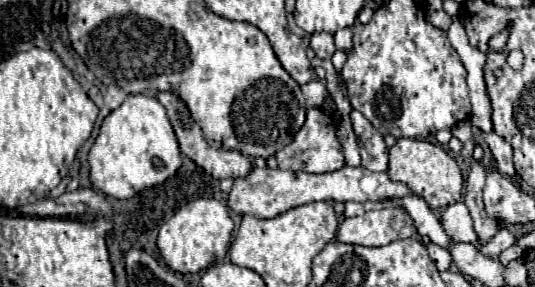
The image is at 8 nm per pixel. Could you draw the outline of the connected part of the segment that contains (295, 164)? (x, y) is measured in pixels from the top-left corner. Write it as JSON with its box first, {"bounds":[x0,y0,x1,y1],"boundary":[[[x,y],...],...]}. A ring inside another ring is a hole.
{"bounds":[276,107,344,173],"boundary":[[[322,107],[308,109],[304,125],[294,135],[292,143],[276,153],[276,161],[278,161],[278,169],[306,171],[306,173],[330,173],[330,171],[342,169],[344,167],[344,153],[342,153],[342,145],[336,137],[334,113],[326,111]]]}

